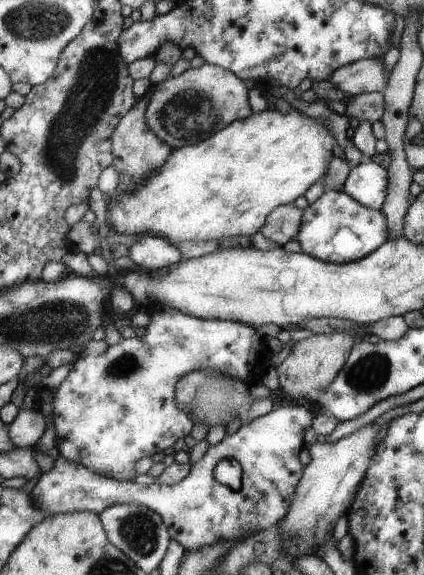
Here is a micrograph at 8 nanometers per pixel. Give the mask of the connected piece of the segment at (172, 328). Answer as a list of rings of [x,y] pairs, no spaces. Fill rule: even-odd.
[[[155,307],[154,310],[155,313],[151,316],[149,325],[145,327],[147,332],[143,337],[123,338],[118,344],[109,346],[107,351],[99,356],[88,355],[86,353],[77,355],[76,359],[72,362],[73,369],[70,370],[67,377],[59,385],[53,401],[53,425],[57,435],[57,447],[60,455],[95,473],[119,481],[132,481],[135,477],[135,461],[139,461],[141,457],[152,456],[153,453],[157,452],[159,447],[171,447],[173,443],[177,443],[177,439],[183,439],[183,437],[187,437],[191,433],[194,425],[193,416],[190,415],[190,412],[186,413],[185,409],[177,401],[177,383],[181,381],[183,375],[197,370],[213,370],[214,373],[219,373],[221,377],[231,376],[233,379],[244,381],[249,385],[253,382],[261,381],[263,373],[269,367],[267,345],[263,343],[263,339],[257,335],[257,331],[250,325],[243,325],[243,323],[239,322],[228,322],[227,320],[203,319],[169,307]]]

